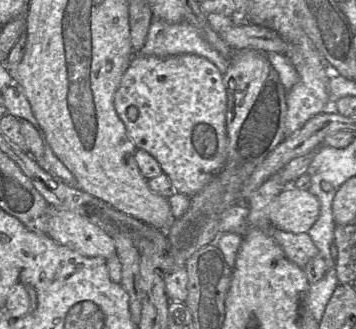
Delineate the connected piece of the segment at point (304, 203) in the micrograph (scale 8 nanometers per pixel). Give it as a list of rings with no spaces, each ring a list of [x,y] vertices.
[[[286,186],[267,206],[267,217],[273,229],[293,234],[306,233],[318,218],[320,203],[308,190]]]

